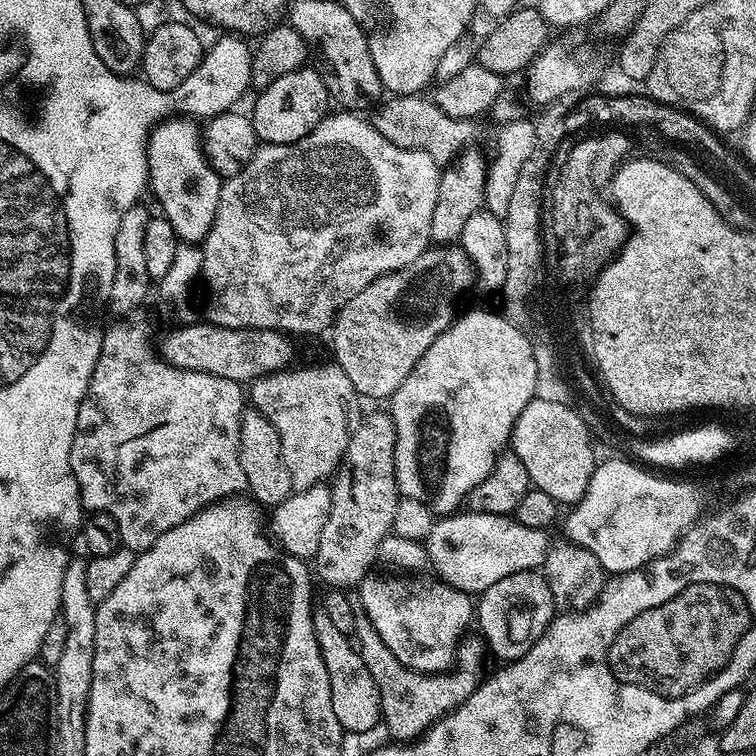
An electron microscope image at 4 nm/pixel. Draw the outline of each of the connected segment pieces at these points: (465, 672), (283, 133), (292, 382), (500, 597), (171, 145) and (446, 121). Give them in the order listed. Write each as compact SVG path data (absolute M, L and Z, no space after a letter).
M359 606L354 610L354 626L356 627L354 640L358 645L360 657L362 662L366 662L366 670L370 670L370 678L374 678L374 686L378 686L381 721L388 727L389 737L393 741L417 740L440 717L447 716L459 704L464 704L466 698L470 698L470 694L474 694L474 690L482 682L480 671L484 668L486 648L479 635L468 634L461 639L458 649L458 667L455 670L447 674L432 675L415 672L402 666L402 662L398 662L398 658L390 654L386 642L378 638L378 630L374 630L370 618L366 618L366 614Z
M311 66L282 74L270 82L270 86L259 89L256 105L250 109L252 125L257 141L265 144L293 144L310 134L329 111L330 97L324 84L324 76Z
M334 362L328 364L308 364L305 368L289 366L283 372L271 372L250 384L250 400L255 411L262 413L278 430L278 442L282 442L280 457L290 470L290 482L296 492L310 490L316 484L323 484L335 477L344 458L344 451L350 442L354 425L361 419L361 397L346 374Z
M539 571L515 572L502 582L494 582L485 592L479 593L478 603L474 608L474 616L480 620L479 635L486 645L487 651L492 652L500 662L521 660L542 638L552 617L557 615L558 605L552 596L547 580Z
M169 118L151 129L148 137L148 188L160 203L159 211L170 222L170 226L174 226L177 241L189 240L190 243L199 245L214 222L214 214L218 210L222 176L212 169L212 164L208 161L211 159L202 147L202 132L198 124L196 128L192 120L176 119Z
M417 94L414 96L392 96L385 99L383 103L375 109L376 117L371 117L370 122L382 134L382 138L394 142L394 146L405 148L406 150L418 150L419 148L434 162L441 166L447 166L461 152L469 147L468 144L476 136L476 120L459 120L450 118L450 114L442 114L442 110L436 105L435 99L427 95Z

